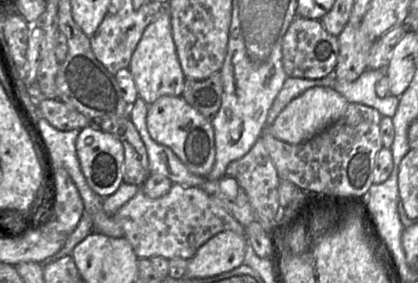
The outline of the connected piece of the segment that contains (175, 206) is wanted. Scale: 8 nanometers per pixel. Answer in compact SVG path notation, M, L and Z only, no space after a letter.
M175 183L172 184L168 193L156 199L147 197L140 186L140 190L135 196L122 205L112 216L123 229L124 237L130 242L138 258L149 259L153 256L161 256L168 260L173 258L189 260L205 242L220 232L234 231L239 235L246 236L245 227L200 187L189 187Z

